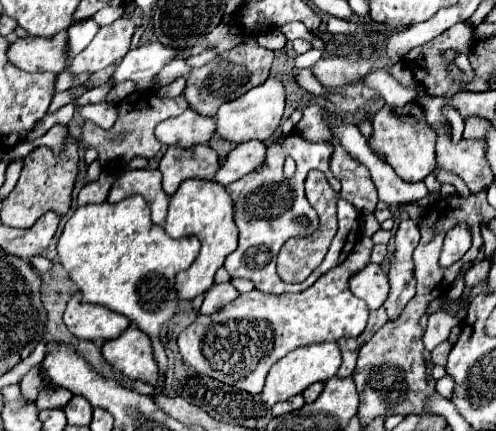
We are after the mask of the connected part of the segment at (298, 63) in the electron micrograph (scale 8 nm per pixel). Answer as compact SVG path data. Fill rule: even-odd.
M311 49L305 54L298 55L294 60L295 68L304 69L304 68L312 68L315 63L321 58L322 51L317 49Z

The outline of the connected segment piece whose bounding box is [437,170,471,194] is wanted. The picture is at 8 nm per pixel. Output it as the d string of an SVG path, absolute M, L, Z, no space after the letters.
M442 170L437 175L437 179L442 184L446 183L454 185L459 194L471 194L471 192L469 192L469 188L465 186L465 182L462 181L461 178L459 178L457 175L453 174L452 172L449 172L447 170Z

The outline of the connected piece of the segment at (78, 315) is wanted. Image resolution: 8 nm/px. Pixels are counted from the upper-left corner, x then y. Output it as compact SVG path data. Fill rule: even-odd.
M79 292L69 300L63 320L69 332L79 340L113 340L129 328L129 320L125 316L113 314L103 306L81 302Z

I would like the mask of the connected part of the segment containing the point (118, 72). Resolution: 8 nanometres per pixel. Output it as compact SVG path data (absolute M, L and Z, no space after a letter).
M155 40L141 44L135 50L129 50L127 56L117 62L113 74L109 76L109 82L111 86L117 86L119 82L135 80L141 84L141 90L147 90L151 78L161 70L165 62L173 60L177 52L179 50L163 46L161 42Z

